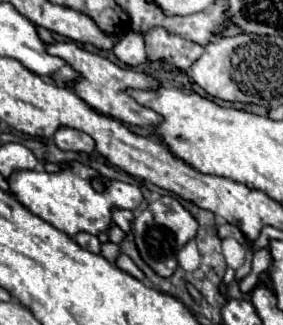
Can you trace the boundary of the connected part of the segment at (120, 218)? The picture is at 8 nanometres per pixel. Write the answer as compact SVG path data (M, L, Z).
M112 207L112 221L114 221L114 223L116 223L116 225L122 229L122 231L130 231L132 219L134 219L134 213L132 213L132 211Z

